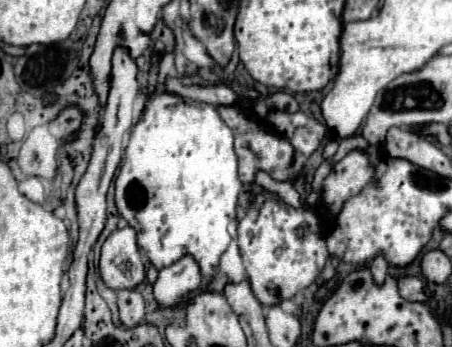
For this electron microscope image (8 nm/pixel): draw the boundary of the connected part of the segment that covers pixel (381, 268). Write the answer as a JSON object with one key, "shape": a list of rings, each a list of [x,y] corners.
{"shape":[[[382,256],[374,258],[374,262],[370,264],[370,272],[372,272],[374,282],[376,282],[378,286],[382,286],[382,282],[384,282],[386,276],[388,276],[388,262],[386,262]]]}

